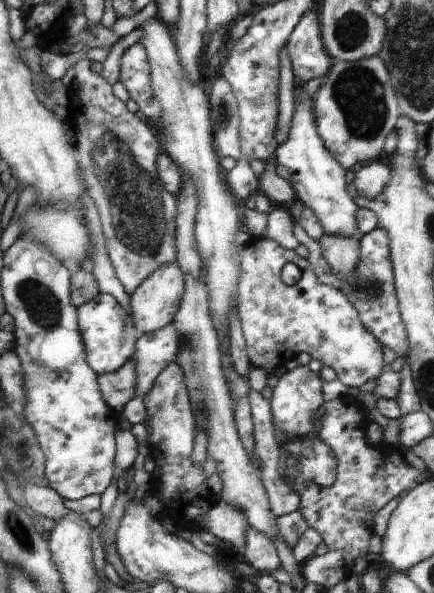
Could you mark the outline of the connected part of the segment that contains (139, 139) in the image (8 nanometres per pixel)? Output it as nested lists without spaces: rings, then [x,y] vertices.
[[[90,48],[80,50],[80,60],[75,64],[76,76],[67,86],[70,106],[67,108],[68,124],[74,130],[75,151],[85,187],[98,210],[106,251],[124,290],[131,295],[139,284],[158,268],[176,263],[176,198],[170,194],[158,176],[157,158],[161,153],[159,141],[152,130],[126,108],[126,103],[112,92],[108,81],[93,69]]]

